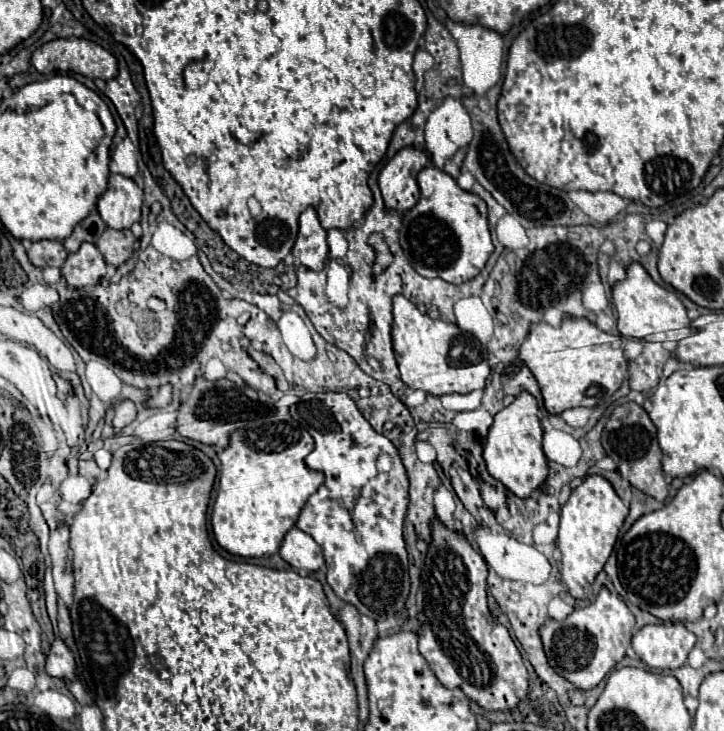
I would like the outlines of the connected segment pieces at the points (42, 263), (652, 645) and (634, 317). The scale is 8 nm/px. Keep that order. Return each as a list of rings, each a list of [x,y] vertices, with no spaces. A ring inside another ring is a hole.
[[[44,239],[44,241],[32,243],[32,249],[28,251],[28,257],[36,267],[48,267],[48,265],[62,267],[68,253],[66,253],[66,249],[60,241]]]
[[[684,623],[646,625],[632,637],[632,649],[652,669],[678,669],[696,645],[696,635]]]
[[[632,263],[626,269],[626,281],[616,283],[612,287],[612,303],[618,309],[618,331],[624,337],[644,339],[650,333],[682,329],[682,327],[690,325],[690,319],[686,315],[686,307],[676,297],[676,293],[656,285],[640,263]]]

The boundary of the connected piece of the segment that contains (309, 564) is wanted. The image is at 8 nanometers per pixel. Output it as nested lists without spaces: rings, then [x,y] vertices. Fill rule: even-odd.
[[[292,527],[282,539],[280,557],[292,567],[306,571],[318,571],[324,565],[324,557],[316,541],[298,527]]]

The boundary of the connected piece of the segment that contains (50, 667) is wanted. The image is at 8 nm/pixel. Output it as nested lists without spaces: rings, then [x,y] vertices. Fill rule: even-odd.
[[[56,637],[52,643],[52,649],[46,659],[46,673],[60,679],[74,679],[76,675],[76,663],[70,647],[62,641],[62,637]]]

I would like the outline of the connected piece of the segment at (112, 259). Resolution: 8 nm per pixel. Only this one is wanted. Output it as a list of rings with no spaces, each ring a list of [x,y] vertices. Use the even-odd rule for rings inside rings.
[[[108,227],[100,235],[96,247],[104,255],[106,263],[118,267],[120,263],[124,263],[124,261],[128,261],[132,257],[132,253],[134,253],[134,241],[136,241],[136,237],[132,235],[130,229],[116,231],[116,229]]]

